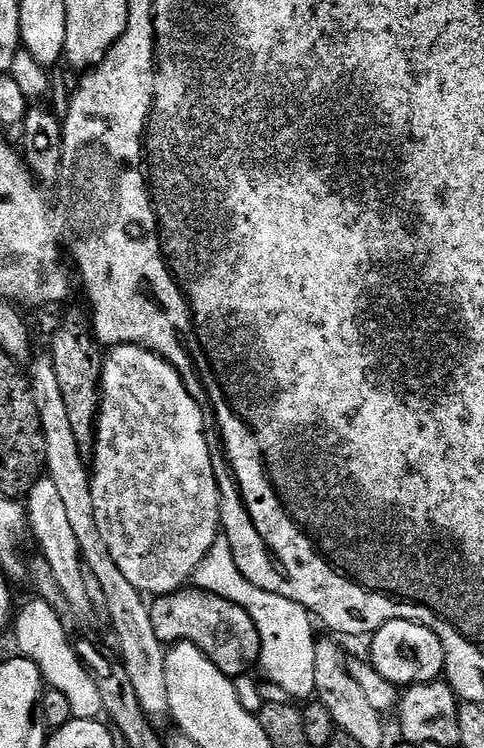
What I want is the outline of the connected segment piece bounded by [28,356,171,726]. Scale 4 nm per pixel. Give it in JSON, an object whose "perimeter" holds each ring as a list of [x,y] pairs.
{"perimeter":[[[37,357],[28,370],[29,384],[34,394],[35,406],[38,408],[39,420],[42,422],[44,441],[46,442],[45,471],[49,480],[61,494],[66,515],[69,516],[70,527],[74,538],[78,541],[80,556],[84,565],[96,575],[101,583],[103,597],[106,598],[106,615],[111,619],[112,628],[118,640],[118,652],[124,663],[126,672],[140,701],[145,714],[152,724],[161,726],[169,721],[169,695],[166,694],[167,651],[154,633],[154,624],[150,619],[150,606],[147,599],[136,587],[132,586],[110,555],[109,546],[102,538],[94,513],[94,498],[91,484],[91,471],[84,457],[78,450],[78,442],[71,429],[70,418],[67,417],[66,402],[63,401],[62,390],[59,389],[58,376],[54,371],[51,357]]]}

